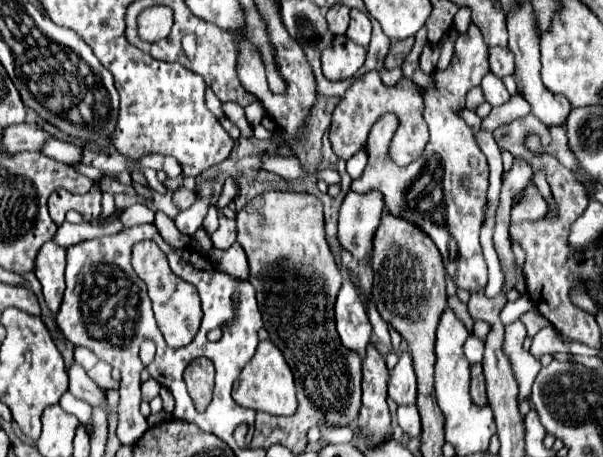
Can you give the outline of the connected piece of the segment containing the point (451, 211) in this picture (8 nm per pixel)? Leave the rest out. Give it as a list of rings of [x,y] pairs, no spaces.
[[[470,26],[466,34],[456,40],[456,52],[450,66],[444,72],[434,72],[436,90],[422,90],[424,98],[424,120],[430,126],[430,140],[424,154],[408,164],[394,166],[386,162],[386,146],[394,136],[396,118],[384,114],[382,120],[370,130],[368,166],[358,180],[352,180],[350,190],[366,194],[378,190],[384,196],[384,208],[392,216],[404,218],[432,238],[442,254],[444,268],[452,276],[458,288],[470,292],[486,286],[486,262],[480,248],[480,228],[486,206],[488,190],[488,162],[480,150],[472,128],[456,114],[464,108],[464,98],[470,88],[480,86],[484,74],[488,74],[488,48],[482,42],[476,26]]]

